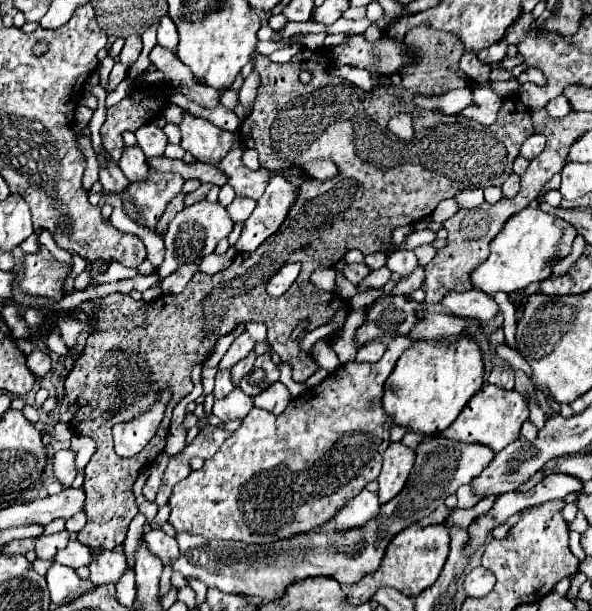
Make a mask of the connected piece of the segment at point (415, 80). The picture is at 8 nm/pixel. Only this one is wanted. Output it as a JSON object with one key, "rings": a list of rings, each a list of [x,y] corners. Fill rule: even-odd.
{"rings":[[[428,26],[414,28],[408,32],[404,40],[406,48],[409,48],[410,56],[414,56],[414,61],[404,67],[400,74],[402,83],[399,86],[388,86],[388,88],[376,88],[372,94],[364,92],[356,84],[348,80],[340,80],[330,72],[330,56],[328,52],[312,52],[312,54],[300,54],[294,56],[286,64],[276,64],[264,54],[254,56],[254,72],[260,74],[260,86],[256,94],[256,104],[252,112],[246,116],[246,120],[240,124],[240,134],[242,142],[246,148],[254,148],[260,158],[260,166],[268,168],[272,172],[280,172],[286,176],[290,184],[298,188],[296,200],[284,220],[284,224],[266,240],[258,250],[254,252],[242,252],[236,254],[234,262],[230,268],[208,276],[202,272],[196,272],[192,280],[188,282],[186,290],[180,294],[162,294],[158,300],[150,304],[138,306],[138,302],[128,296],[128,294],[108,294],[96,302],[96,306],[90,306],[88,302],[80,304],[80,310],[86,312],[90,318],[102,318],[100,322],[106,326],[98,326],[86,340],[82,356],[76,360],[74,368],[64,380],[64,390],[68,396],[68,408],[74,406],[78,400],[86,400],[86,406],[78,408],[74,414],[70,428],[74,428],[76,434],[88,436],[96,442],[96,452],[92,454],[90,462],[84,468],[84,492],[86,492],[86,516],[88,522],[86,526],[78,532],[78,542],[88,544],[88,546],[100,546],[104,550],[114,550],[120,546],[126,538],[128,524],[132,518],[138,514],[134,496],[132,496],[132,484],[138,476],[138,472],[144,466],[150,466],[156,456],[164,450],[166,434],[170,427],[172,411],[174,406],[192,390],[192,368],[204,358],[208,358],[214,352],[216,342],[234,332],[238,324],[248,324],[248,322],[264,322],[266,326],[276,326],[276,338],[268,338],[272,350],[282,358],[284,364],[292,366],[292,376],[296,382],[306,382],[318,366],[310,358],[308,352],[302,352],[298,348],[298,342],[290,338],[292,330],[302,324],[310,322],[310,328],[318,328],[326,322],[332,320],[334,312],[342,308],[342,298],[324,292],[316,288],[310,282],[312,272],[318,266],[334,266],[336,258],[344,258],[344,254],[350,248],[360,250],[362,254],[372,254],[378,250],[384,250],[386,246],[392,248],[390,234],[398,226],[406,224],[416,224],[422,218],[430,216],[434,208],[446,200],[456,196],[460,190],[468,188],[488,188],[488,186],[502,186],[506,182],[506,176],[512,174],[512,164],[514,158],[518,156],[522,140],[534,134],[532,122],[528,108],[520,102],[519,98],[514,101],[508,98],[504,101],[498,113],[497,121],[491,126],[476,124],[474,120],[460,118],[460,116],[446,116],[442,112],[430,112],[430,110],[420,110],[412,104],[412,96],[416,92],[420,94],[440,94],[450,88],[466,88],[470,86],[470,78],[458,68],[458,60],[462,56],[462,44],[448,32],[432,30]],[[308,70],[312,74],[310,82],[304,84],[300,80],[300,74]],[[398,112],[406,112],[412,116],[412,126],[414,126],[414,138],[402,140],[396,134],[388,130],[388,120],[396,116]],[[312,160],[332,160],[338,166],[338,174],[330,180],[312,180],[304,174],[292,174],[292,170],[304,166],[306,162]],[[290,262],[300,262],[302,270],[298,280],[290,286],[286,294],[280,298],[272,298],[266,294],[266,284],[268,280],[286,264]],[[158,390],[170,390],[172,398],[168,402],[165,410],[164,420],[158,426],[158,434],[148,442],[148,446],[138,452],[132,458],[122,458],[114,452],[114,442],[112,442],[112,426],[120,422],[130,422],[138,418],[140,414],[148,412],[148,408],[154,404],[154,396],[158,396]]]}

